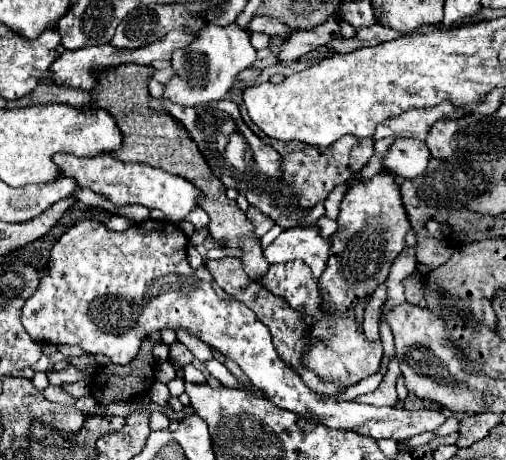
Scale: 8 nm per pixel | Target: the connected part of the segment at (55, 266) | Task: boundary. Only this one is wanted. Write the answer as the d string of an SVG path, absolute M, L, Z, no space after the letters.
M85 219L69 227L61 235L61 239L55 243L55 247L51 249L49 269L41 277L35 295L25 303L21 321L27 333L37 343L77 345L85 353L107 355L117 365L127 365L137 355L141 341L149 337L151 333L157 333L165 327L183 329L199 337L213 349L221 351L225 357L233 359L243 369L243 373L249 377L249 381L261 391L265 391L267 399L271 399L275 405L287 411L303 413L305 417L317 419L329 427L353 429L373 439L403 441L423 431L435 431L439 425L447 421L443 411L433 411L433 409L407 411L399 407L375 407L375 405L365 405L365 403L355 403L355 401L321 399L277 355L271 343L271 333L267 325L261 323L257 315L251 313L251 309L247 309L235 297L219 297L213 283L215 279L211 277L205 265L193 269L187 263L187 235L175 223L147 219L147 221L131 225L125 231L111 231L99 221Z

